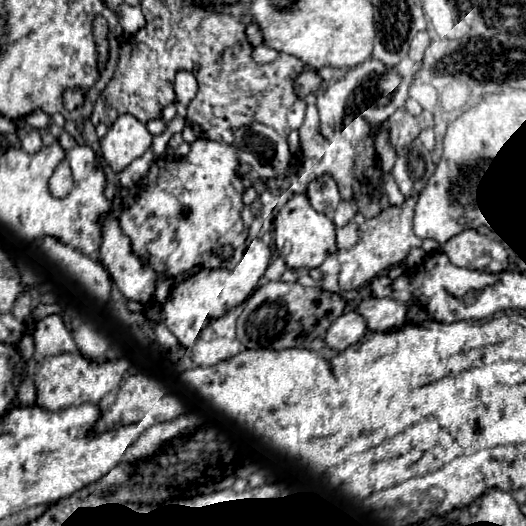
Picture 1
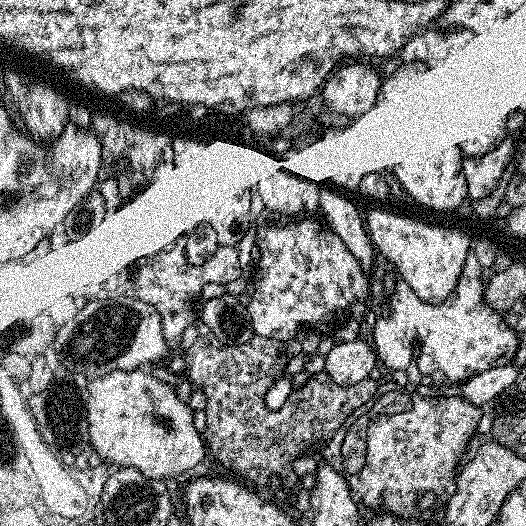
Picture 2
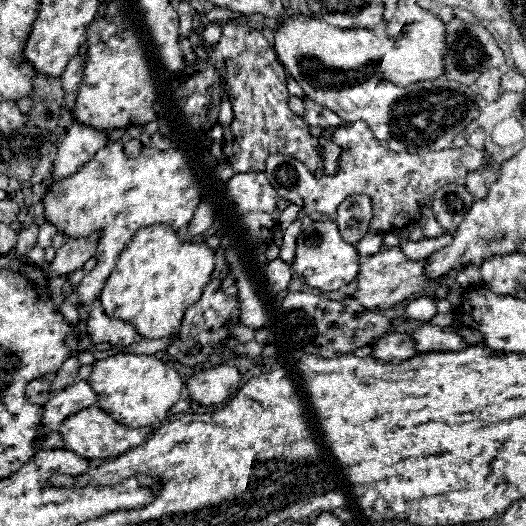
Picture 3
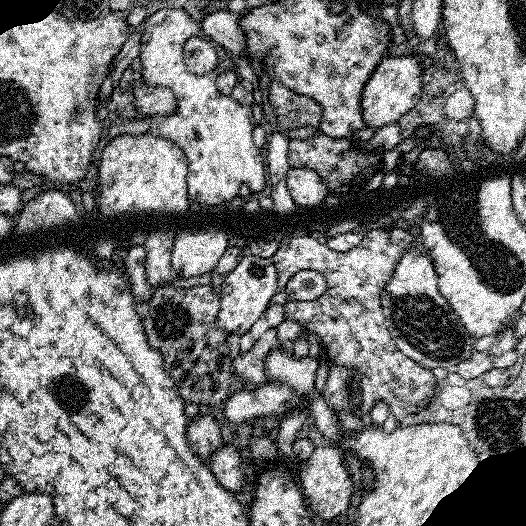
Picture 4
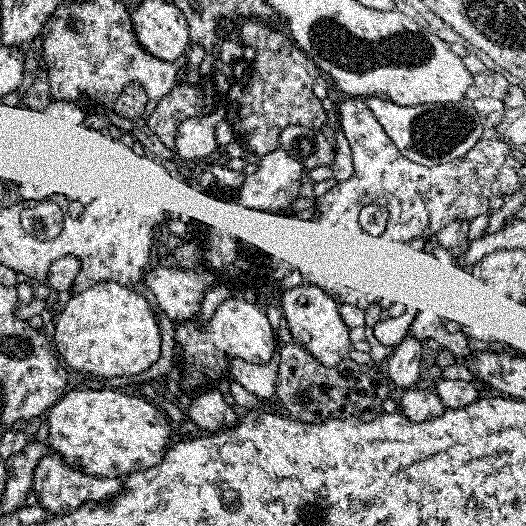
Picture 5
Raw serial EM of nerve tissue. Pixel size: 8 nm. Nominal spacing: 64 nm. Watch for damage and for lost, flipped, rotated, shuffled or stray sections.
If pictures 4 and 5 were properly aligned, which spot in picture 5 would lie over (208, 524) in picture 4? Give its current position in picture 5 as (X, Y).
(494, 431)

